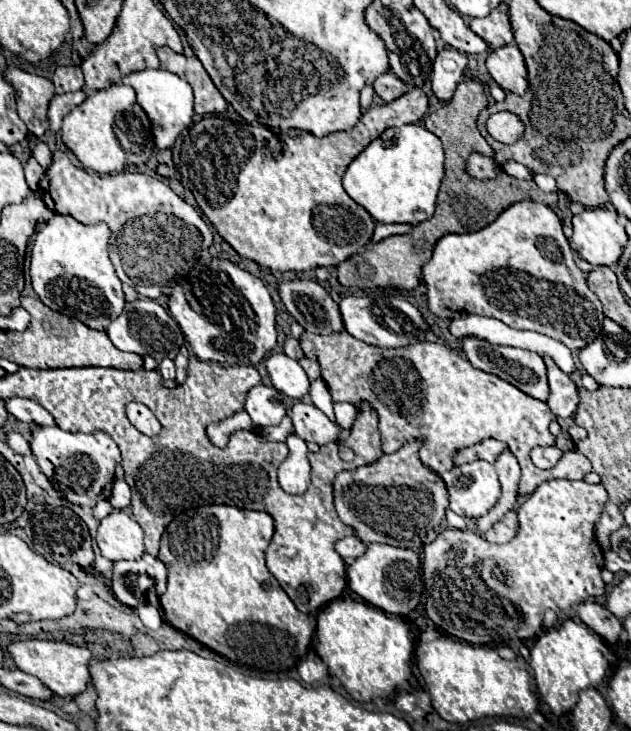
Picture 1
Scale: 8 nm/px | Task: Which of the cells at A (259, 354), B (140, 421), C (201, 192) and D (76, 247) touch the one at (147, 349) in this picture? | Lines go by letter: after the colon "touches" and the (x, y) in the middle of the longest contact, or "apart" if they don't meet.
A: touches (177, 324)
B: apart
C: apart
D: touches (116, 317)

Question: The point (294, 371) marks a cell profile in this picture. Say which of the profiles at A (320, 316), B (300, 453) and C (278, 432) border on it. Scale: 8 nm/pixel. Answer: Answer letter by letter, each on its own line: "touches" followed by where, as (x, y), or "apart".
A: apart
B: apart
C: apart

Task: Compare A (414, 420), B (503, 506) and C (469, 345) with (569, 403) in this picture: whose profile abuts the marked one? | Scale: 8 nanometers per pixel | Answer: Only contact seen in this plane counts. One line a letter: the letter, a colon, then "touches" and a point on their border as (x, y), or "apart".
A: touches (550, 410)
B: apart
C: touches (546, 376)

